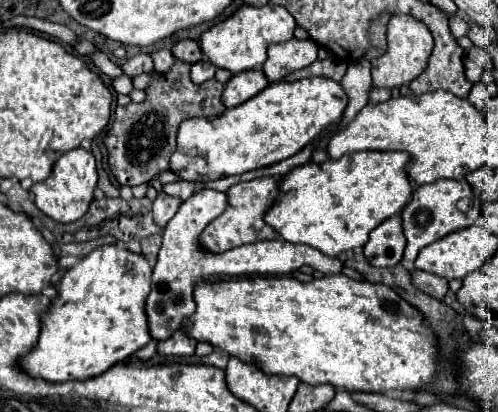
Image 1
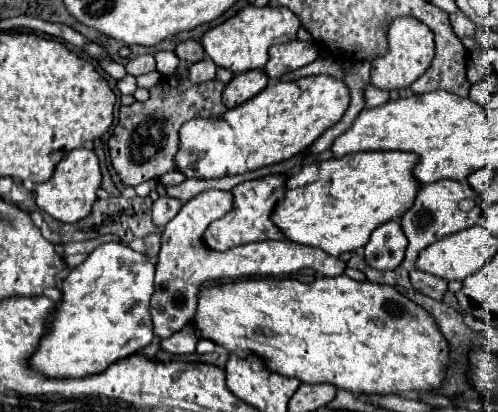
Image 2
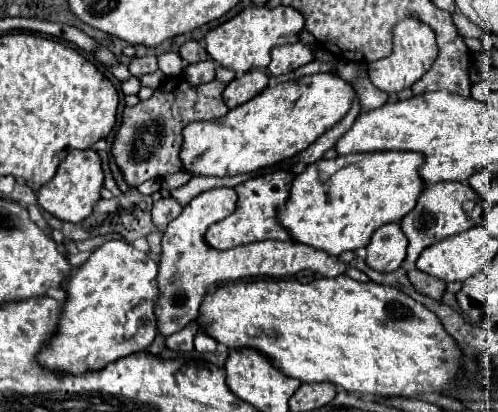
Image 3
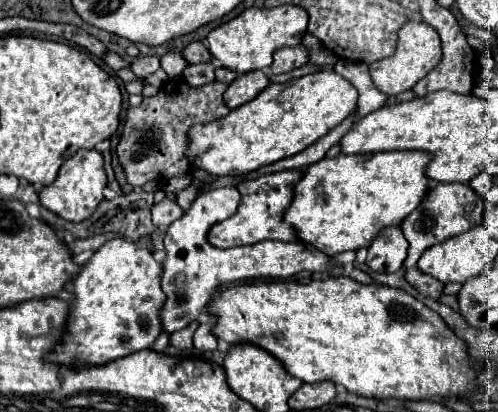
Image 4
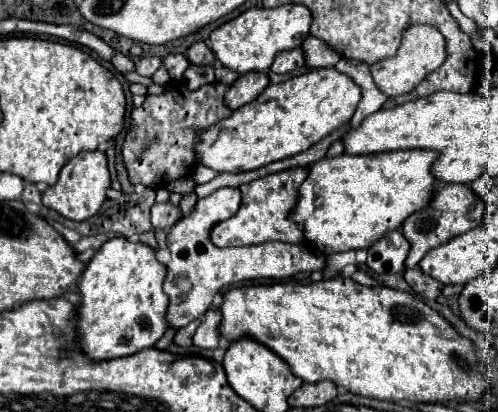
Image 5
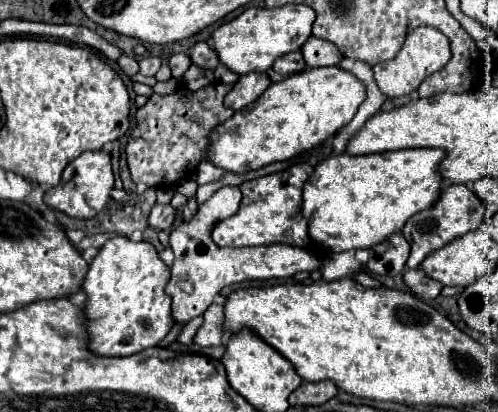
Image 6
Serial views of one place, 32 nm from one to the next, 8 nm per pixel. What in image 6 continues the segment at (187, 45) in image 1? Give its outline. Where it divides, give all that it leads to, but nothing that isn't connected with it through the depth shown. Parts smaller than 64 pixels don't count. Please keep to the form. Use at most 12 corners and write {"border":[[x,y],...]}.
{"border":[[196,42],[188,56],[200,68],[216,68],[218,56],[206,42]]}

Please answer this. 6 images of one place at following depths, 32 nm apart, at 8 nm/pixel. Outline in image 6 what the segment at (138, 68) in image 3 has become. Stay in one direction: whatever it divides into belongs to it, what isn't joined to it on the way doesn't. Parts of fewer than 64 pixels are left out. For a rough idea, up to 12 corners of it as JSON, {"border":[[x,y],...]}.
{"border":[[154,56],[138,60],[140,74],[154,76],[162,60]]}

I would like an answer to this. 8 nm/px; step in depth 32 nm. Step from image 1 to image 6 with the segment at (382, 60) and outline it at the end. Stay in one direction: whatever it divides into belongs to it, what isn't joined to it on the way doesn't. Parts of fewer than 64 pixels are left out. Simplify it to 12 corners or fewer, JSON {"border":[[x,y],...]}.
{"border":[[432,26],[406,34],[396,58],[372,66],[388,98],[414,92],[450,60]]}

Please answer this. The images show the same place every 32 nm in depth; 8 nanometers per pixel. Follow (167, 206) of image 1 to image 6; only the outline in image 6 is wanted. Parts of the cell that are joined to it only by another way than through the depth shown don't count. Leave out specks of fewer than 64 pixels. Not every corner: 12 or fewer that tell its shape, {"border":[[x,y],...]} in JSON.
{"border":[[154,204],[150,228],[170,230],[176,208],[170,204]]}

